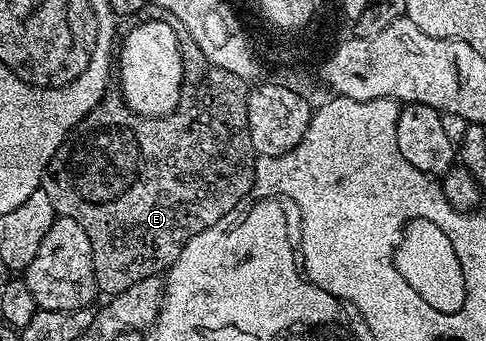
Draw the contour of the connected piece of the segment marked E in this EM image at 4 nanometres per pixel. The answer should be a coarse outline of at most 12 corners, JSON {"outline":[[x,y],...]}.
{"outline":[[251,85],[182,88],[170,128],[107,91],[40,190],[107,297],[250,195]]}

